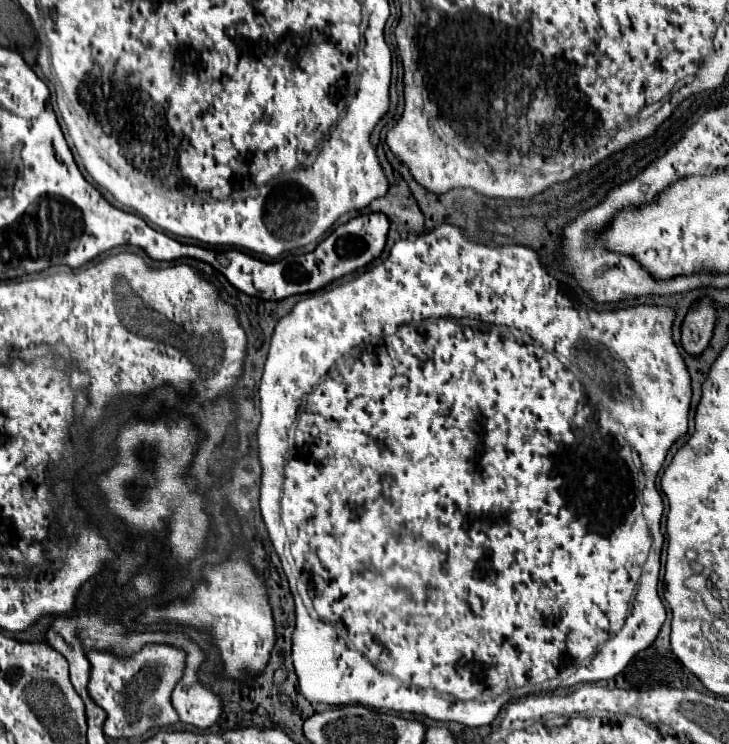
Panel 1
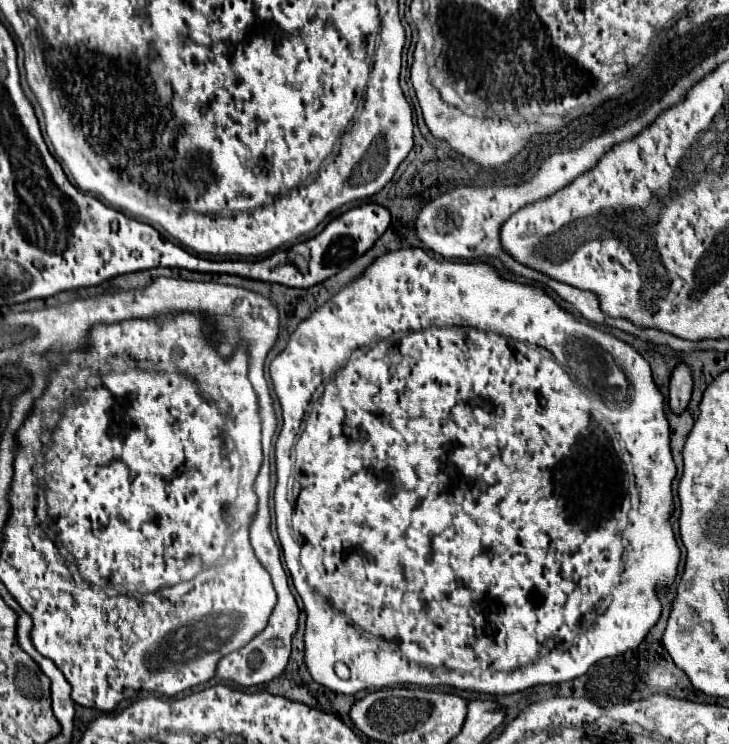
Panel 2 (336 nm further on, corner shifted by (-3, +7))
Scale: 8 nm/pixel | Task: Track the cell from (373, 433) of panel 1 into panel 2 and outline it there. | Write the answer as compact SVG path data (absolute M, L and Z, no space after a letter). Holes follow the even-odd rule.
M403 248L403 250L397 250L397 252L387 252L381 258L377 258L359 278L355 278L349 286L345 286L337 296L333 296L325 306L315 310L305 322L301 322L297 326L297 330L289 338L287 348L271 362L271 378L273 378L275 394L277 394L281 408L283 408L283 428L281 428L281 434L279 434L277 444L275 444L275 452L279 452L279 456L275 456L277 458L277 486L275 486L277 534L279 534L279 542L281 542L281 548L283 548L283 560L285 560L289 572L291 572L295 590L299 592L299 596L303 600L305 614L307 614L307 628L305 628L304 633L305 664L307 664L315 682L319 682L319 684L323 684L323 686L331 688L333 692L339 692L339 694L355 694L355 692L367 690L367 688L387 688L387 686L397 686L397 684L453 686L453 688L459 688L459 690L477 690L477 692L485 692L485 694L513 694L513 692L527 690L531 686L537 686L537 684L557 684L557 682L565 682L565 680L573 680L577 676L583 676L589 670L589 666L593 666L595 662L609 658L609 656L619 656L627 650L637 648L643 642L649 628L659 620L663 606L661 606L661 600L657 596L657 588L669 588L673 584L673 580L677 576L679 556L681 556L679 546L677 546L675 536L673 536L673 526L669 522L671 514L673 514L671 482L675 478L675 464L673 464L671 450L669 450L669 422L667 422L665 412L663 412L663 394L653 384L651 368L649 368L647 360L641 358L641 354L635 348L613 338L609 332L599 330L599 328L591 326L589 322L583 322L583 318L575 318L573 314L565 312L541 288L503 280L503 278L497 276L493 266L483 264L483 262L475 262L475 264L473 262L449 262L449 260L439 262L439 260L431 258L421 248ZM375 342L379 342L379 346L375 346ZM367 346L375 346L375 350L367 350ZM551 358L555 358L555 360L551 360ZM349 360L353 360L353 370L343 370L343 366L347 366ZM627 376L631 376L633 380L639 378L639 390L627 390L629 388ZM521 378L523 378L523 382L521 382ZM317 398L319 398L319 402L313 402ZM307 406L311 406L309 418L307 418ZM303 422L305 422L305 432L299 438L299 426L303 426ZM531 434L533 434L535 442L533 442ZM597 436L607 437L600 437L599 439ZM531 442L533 442L533 450L531 450ZM294 446L295 454L299 454L299 458L297 458L299 478L295 480L295 486L293 486L293 496L297 500L297 508L295 506L287 508L287 500L291 502L291 470L293 470L291 454ZM459 466L463 466L463 470L459 470ZM612 473L619 474L619 479L607 478L607 474ZM503 486L507 486L507 490L503 490ZM549 500L551 500L551 504L549 504ZM295 542L299 542L299 546L295 546ZM299 548L301 548L301 566L299 566ZM303 568L305 568L307 574L303 574ZM307 582L311 586L307 586ZM537 582L539 582L539 592L537 592ZM311 588L315 588L319 594L315 594L315 590L311 590ZM327 598L331 598L331 602L335 602L335 606L339 606L339 610L343 610L343 612L339 612ZM339 660L349 666L349 670L351 670L349 680L341 680L335 674L333 666ZM395 678L403 678L403 682L395 682Z

